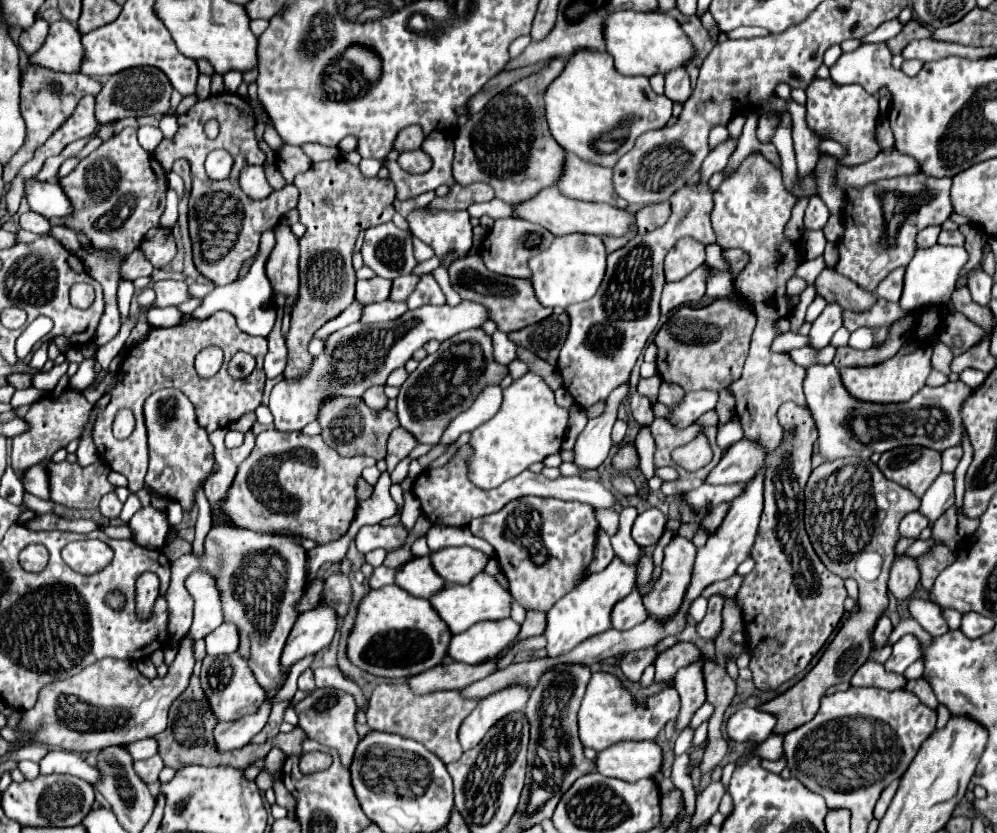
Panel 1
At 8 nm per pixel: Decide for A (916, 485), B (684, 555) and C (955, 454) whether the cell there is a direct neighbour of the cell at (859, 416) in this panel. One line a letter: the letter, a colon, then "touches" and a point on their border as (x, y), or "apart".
A: touches (912, 445)
B: apart
C: touches (951, 447)

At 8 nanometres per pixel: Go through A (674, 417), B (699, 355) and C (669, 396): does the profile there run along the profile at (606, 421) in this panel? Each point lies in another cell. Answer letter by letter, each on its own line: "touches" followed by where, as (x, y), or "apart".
A: apart
B: apart
C: apart

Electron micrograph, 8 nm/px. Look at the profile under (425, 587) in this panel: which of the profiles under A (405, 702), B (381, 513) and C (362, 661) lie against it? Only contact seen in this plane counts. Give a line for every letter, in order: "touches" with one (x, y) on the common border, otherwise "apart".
A: apart
B: apart
C: touches (409, 592)

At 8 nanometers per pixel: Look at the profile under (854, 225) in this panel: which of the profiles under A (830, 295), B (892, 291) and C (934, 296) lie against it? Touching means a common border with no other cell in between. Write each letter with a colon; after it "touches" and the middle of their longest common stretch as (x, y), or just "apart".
A: touches (852, 281)
B: touches (887, 275)
C: touches (912, 257)

